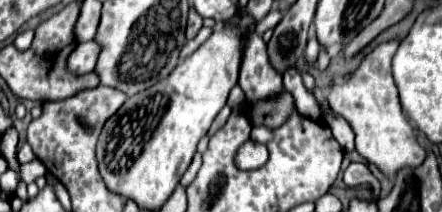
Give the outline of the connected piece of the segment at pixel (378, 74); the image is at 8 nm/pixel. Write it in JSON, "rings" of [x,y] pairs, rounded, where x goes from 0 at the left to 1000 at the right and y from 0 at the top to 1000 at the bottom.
{"rings":[[[887,184],[887,193],[873,193],[873,203],[860,203],[855,222],[846,222],[846,231],[819,278],[819,297],[810,307],[810,325],[805,325],[792,363],[783,363],[774,392],[751,382],[751,401],[747,401],[742,429],[738,429],[742,495],[747,495],[760,533],[769,533],[769,542],[792,580],[792,599],[801,608],[801,627],[805,627],[805,712],[810,712],[828,759],[851,769],[855,797],[860,797],[873,835],[882,835],[882,844],[896,835],[896,816],[900,816],[905,788],[919,788],[919,778],[946,788],[946,778],[955,778],[955,759],[964,750],[964,703],[941,665],[941,627],[937,627],[932,590],[923,580],[923,561],[919,561],[914,533],[910,533],[910,505],[905,505],[905,476],[900,476],[900,420],[896,420],[891,373],[887,373],[887,269],[891,269],[900,212],[905,212],[905,184]]]}

